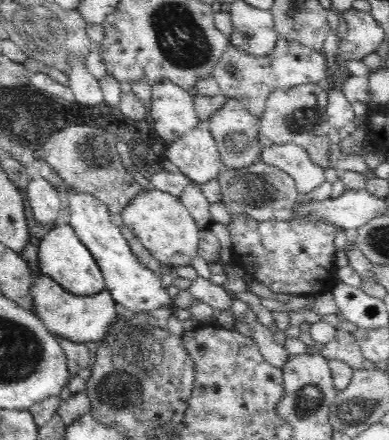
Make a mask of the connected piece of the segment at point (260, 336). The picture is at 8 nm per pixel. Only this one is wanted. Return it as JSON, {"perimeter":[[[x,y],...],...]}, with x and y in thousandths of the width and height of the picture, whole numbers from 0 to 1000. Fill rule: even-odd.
{"perimeter":[[[648,702],[632,705],[625,716],[638,741],[643,741],[643,750],[648,750],[645,770],[663,784],[684,823],[722,839],[748,811],[730,793],[728,770],[699,759],[684,741],[674,739]]]}

